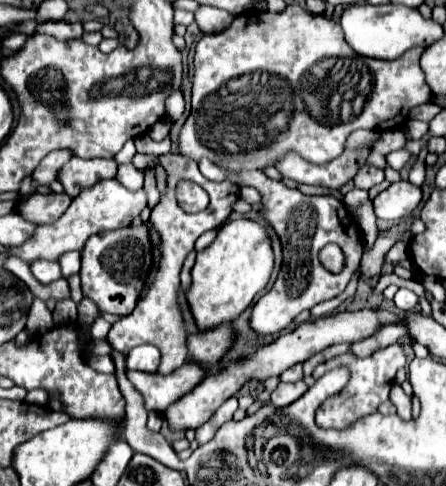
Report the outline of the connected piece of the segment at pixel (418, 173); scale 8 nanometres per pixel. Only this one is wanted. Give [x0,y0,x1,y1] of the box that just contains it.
[409,144,428,186]

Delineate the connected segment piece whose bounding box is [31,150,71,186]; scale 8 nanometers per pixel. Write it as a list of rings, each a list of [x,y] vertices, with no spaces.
[[[57,150],[57,152],[51,152],[47,154],[41,164],[35,168],[35,172],[31,174],[31,180],[37,184],[37,186],[49,186],[51,182],[57,182],[59,178],[59,170],[63,164],[67,164],[71,158],[71,154],[67,150]]]

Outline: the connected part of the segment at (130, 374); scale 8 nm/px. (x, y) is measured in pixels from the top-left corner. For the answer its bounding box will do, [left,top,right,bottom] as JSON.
[125,364,205,414]

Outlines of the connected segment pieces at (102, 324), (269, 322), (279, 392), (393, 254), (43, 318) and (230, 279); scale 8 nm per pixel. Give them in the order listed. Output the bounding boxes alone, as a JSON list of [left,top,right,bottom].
[[91,316,111,340],[241,170,363,336],[271,382,307,408],[385,242,408,263],[27,302,53,334],[187,218,275,330]]

